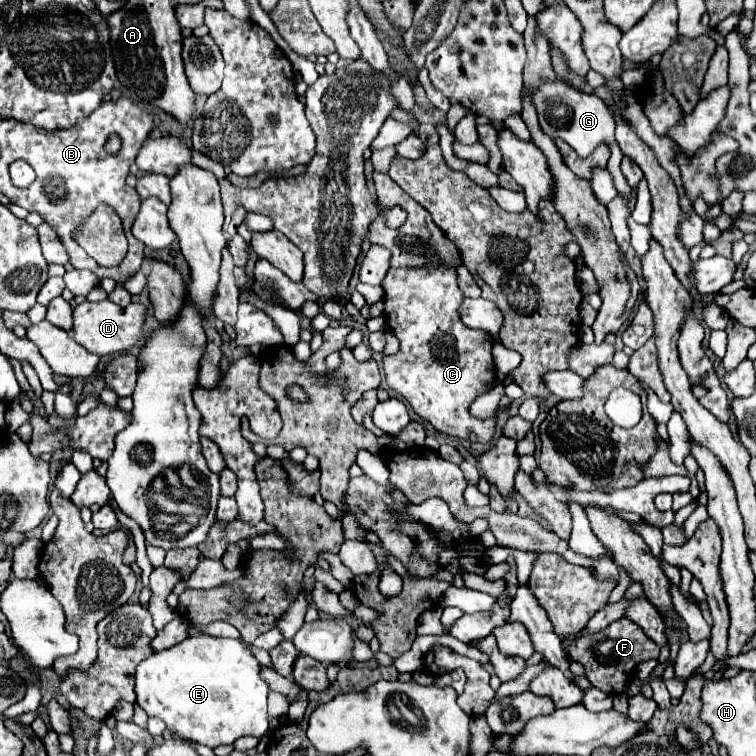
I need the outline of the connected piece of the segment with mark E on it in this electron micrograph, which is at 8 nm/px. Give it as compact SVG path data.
M196 632L180 644L152 654L136 668L136 704L150 718L164 720L168 730L208 748L234 744L242 736L266 734L270 730L270 720L266 714L268 692L268 684L260 678L260 662L246 644L232 638L216 638L204 632Z

